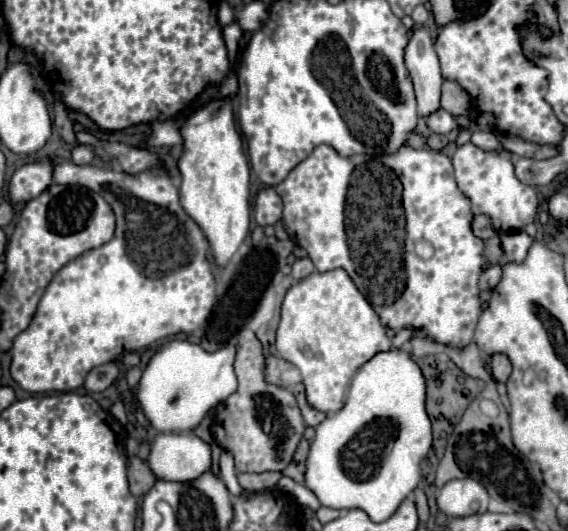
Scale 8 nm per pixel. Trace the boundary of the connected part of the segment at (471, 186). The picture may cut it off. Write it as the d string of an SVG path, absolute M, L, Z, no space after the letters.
M472 142L460 146L452 156L458 188L470 198L474 214L490 216L496 232L522 230L528 222L534 220L538 210L536 190L532 186L522 184L514 176L514 160L516 160L514 154L504 148L482 150Z

